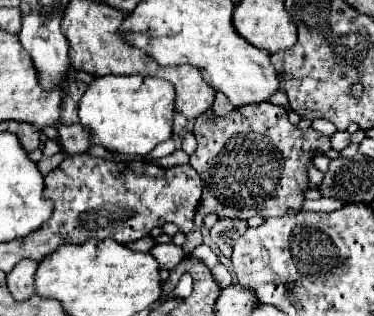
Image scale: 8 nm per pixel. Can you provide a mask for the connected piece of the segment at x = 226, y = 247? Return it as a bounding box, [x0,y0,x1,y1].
[210,217,248,257]

